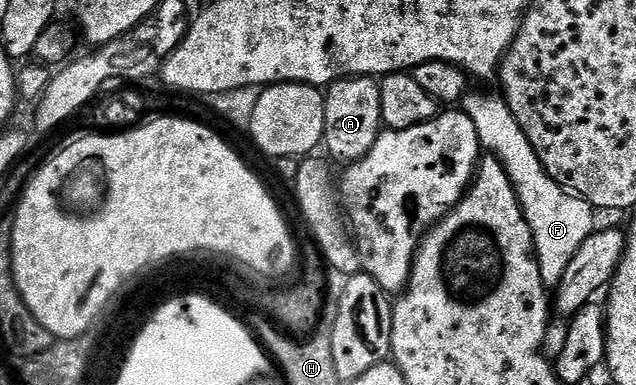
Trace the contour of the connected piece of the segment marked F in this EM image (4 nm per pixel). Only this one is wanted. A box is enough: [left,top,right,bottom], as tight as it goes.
[462,94,597,289]

